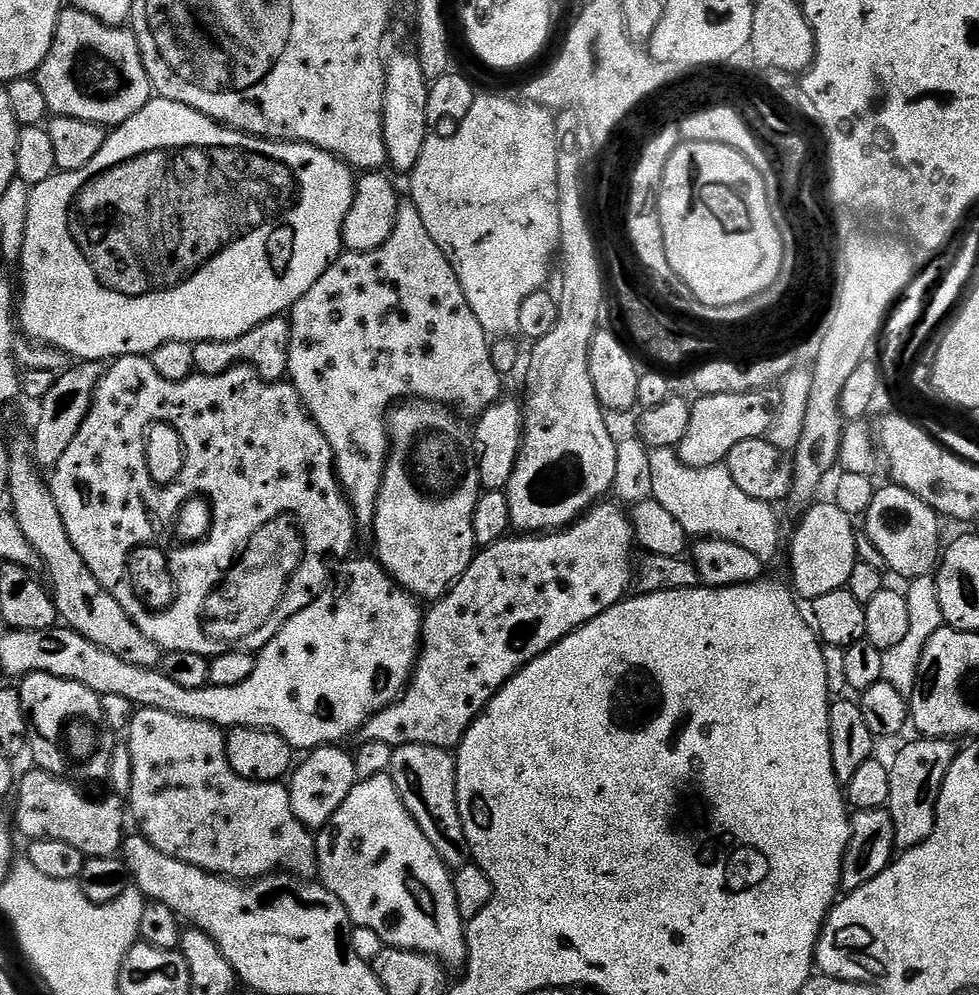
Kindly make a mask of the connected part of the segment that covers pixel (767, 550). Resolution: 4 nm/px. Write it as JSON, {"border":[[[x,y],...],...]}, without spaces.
{"border":[[[651,449],[650,467],[652,477],[652,498],[672,514],[685,532],[692,538],[708,539],[710,537],[722,538],[724,541],[735,542],[738,546],[745,547],[765,564],[770,564],[777,556],[780,548],[780,524],[773,510],[775,508],[769,501],[750,498],[743,493],[730,477],[727,467],[716,465],[714,467],[696,468],[688,467],[680,460],[675,449]]]}

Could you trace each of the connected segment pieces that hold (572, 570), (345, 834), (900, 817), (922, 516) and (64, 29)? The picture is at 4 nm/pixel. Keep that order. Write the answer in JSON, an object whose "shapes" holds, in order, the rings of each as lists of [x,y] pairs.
{"shapes":[[[[597,502],[593,504],[576,523],[570,524],[566,528],[543,534],[516,534],[511,538],[502,539],[488,548],[480,548],[476,557],[470,562],[470,566],[461,574],[460,579],[429,607],[432,609],[427,609],[424,617],[424,630],[420,633],[420,655],[416,658],[416,671],[413,672],[408,687],[404,689],[404,695],[388,708],[383,708],[382,711],[372,715],[360,729],[359,739],[361,741],[386,742],[392,748],[401,748],[404,744],[429,744],[449,750],[459,748],[460,740],[466,734],[466,730],[475,722],[476,717],[484,711],[484,707],[494,699],[498,690],[502,690],[502,686],[506,686],[506,682],[515,672],[521,672],[527,664],[534,662],[534,658],[546,654],[546,650],[553,648],[559,640],[566,638],[586,622],[598,618],[598,614],[610,610],[625,599],[629,595],[628,587],[631,589],[634,584],[633,521],[627,511],[626,513],[623,512],[622,509],[624,508],[619,503],[608,503]]],[[[385,774],[359,781],[354,790],[338,806],[328,827],[319,829],[316,842],[318,880],[346,906],[349,921],[373,932],[381,945],[423,952],[441,965],[463,965],[468,959],[466,922],[458,914],[454,898],[453,873],[438,858],[438,850],[430,846],[430,838],[422,834],[422,826],[414,822],[410,810],[402,802],[391,775]]],[[[915,738],[893,760],[890,760],[888,773],[890,774],[890,798],[886,805],[888,813],[894,818],[894,838],[897,849],[907,850],[926,842],[934,830],[936,821],[936,807],[942,790],[942,782],[946,782],[946,774],[954,762],[958,751],[957,745],[951,740],[930,740]]],[[[893,482],[877,487],[874,502],[870,502],[870,510],[862,517],[863,535],[874,546],[878,546],[878,554],[886,558],[886,569],[889,573],[897,572],[905,576],[905,581],[917,580],[919,576],[932,576],[937,571],[942,555],[940,544],[941,517],[910,490]]],[[[71,6],[60,9],[50,54],[34,79],[46,94],[49,113],[103,124],[108,130],[134,118],[154,96],[131,27],[103,24]]]]}

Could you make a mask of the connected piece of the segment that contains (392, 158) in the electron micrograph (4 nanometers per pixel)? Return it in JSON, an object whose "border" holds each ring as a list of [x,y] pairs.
{"border":[[[411,51],[396,52],[392,57],[387,57],[386,71],[384,74],[384,109],[382,110],[382,134],[386,144],[388,164],[396,172],[411,173],[412,167],[418,162],[418,154],[422,154],[422,146],[428,141],[430,125],[426,106],[428,105],[429,77],[425,76],[420,60]]]}

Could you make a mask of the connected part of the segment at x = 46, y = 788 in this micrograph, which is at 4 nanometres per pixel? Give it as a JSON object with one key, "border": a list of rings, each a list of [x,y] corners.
{"border":[[[31,770],[32,772],[28,772],[24,777],[19,777],[18,787],[14,792],[14,800],[16,796],[16,820],[14,819],[14,828],[17,833],[20,832],[24,836],[28,836],[27,839],[29,841],[33,840],[57,840],[58,842],[67,842],[69,846],[75,846],[76,849],[82,850],[82,854],[85,858],[106,858],[107,856],[115,856],[117,853],[121,851],[122,845],[124,843],[124,838],[126,835],[126,829],[124,829],[124,816],[126,820],[126,804],[121,797],[112,794],[109,795],[109,800],[91,800],[88,796],[83,796],[82,793],[79,792],[77,785],[73,783],[71,779],[65,778],[63,776],[51,776],[49,772],[41,772],[39,770]]]}

